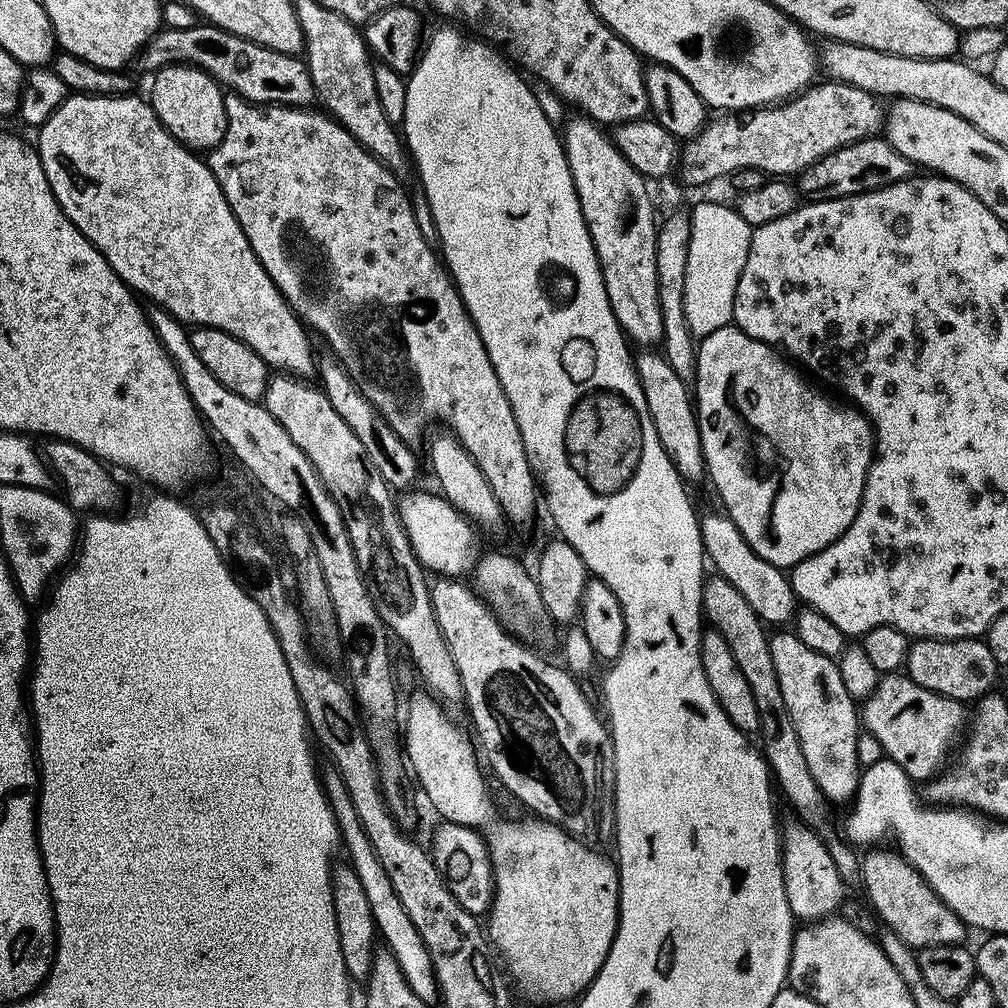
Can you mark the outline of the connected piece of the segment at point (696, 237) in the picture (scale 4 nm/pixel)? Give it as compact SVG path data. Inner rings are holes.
M708 200L690 212L692 233L689 240L689 261L686 262L685 316L689 330L696 338L714 334L714 330L729 327L734 310L734 294L742 266L746 266L746 254L752 241L752 225L746 223L736 212L735 207L715 204Z

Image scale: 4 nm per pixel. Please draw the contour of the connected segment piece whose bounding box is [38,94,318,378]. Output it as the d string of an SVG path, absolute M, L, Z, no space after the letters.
M72 94L65 98L60 105L50 114L50 118L44 124L39 125L40 144L38 151L42 170L46 170L46 178L50 182L52 192L60 204L60 209L70 218L74 227L87 238L92 245L99 250L110 262L110 266L120 275L125 284L133 292L141 297L149 296L153 305L159 305L170 315L188 326L203 326L205 328L217 328L223 332L229 332L234 338L238 338L254 354L258 354L272 370L283 370L287 375L297 378L312 378L318 372L317 357L312 357L312 344L308 341L310 332L302 323L299 316L284 300L276 289L276 283L266 274L266 270L258 262L242 226L234 218L218 182L214 178L212 169L208 167L203 159L200 160L195 151L179 144L174 137L162 126L162 122L156 116L151 103L147 99L139 100L136 94L125 94L123 96L86 96L83 94Z

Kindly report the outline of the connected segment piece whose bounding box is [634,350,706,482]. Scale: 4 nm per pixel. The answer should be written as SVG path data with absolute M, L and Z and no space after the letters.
M640 350L635 353L634 363L636 377L642 386L642 394L646 398L646 410L650 410L650 418L654 422L654 430L658 430L658 442L662 442L664 453L670 458L670 462L678 470L678 474L685 481L704 480L706 469L704 467L704 451L700 441L700 422L696 419L694 396L689 385L674 372L673 366L660 350Z

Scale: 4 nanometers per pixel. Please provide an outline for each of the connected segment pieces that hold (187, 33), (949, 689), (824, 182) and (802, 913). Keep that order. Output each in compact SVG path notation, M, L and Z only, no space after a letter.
M207 22L193 23L190 28L169 28L156 33L134 61L147 74L155 74L169 64L191 64L216 79L216 83L253 104L279 104L307 109L316 100L316 91L308 65L300 56L287 56L238 34L216 28Z
M917 639L908 649L906 675L934 694L942 694L951 700L975 702L989 695L996 684L1001 665L990 652L983 639L975 640L925 640Z
M874 135L866 140L839 148L828 154L795 177L794 184L801 197L809 201L841 200L847 196L857 196L863 192L877 192L880 188L894 186L914 175L914 165L907 160L886 138Z
M803 823L792 824L783 829L784 885L793 917L800 922L819 922L829 919L844 900L846 885L834 866L834 858L828 852L827 843L815 836L811 827Z

